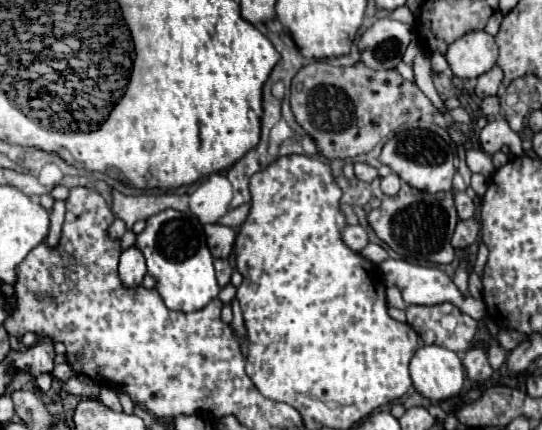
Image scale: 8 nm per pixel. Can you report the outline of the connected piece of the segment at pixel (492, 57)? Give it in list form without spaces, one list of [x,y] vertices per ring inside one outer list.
[[[468,31],[446,51],[446,61],[452,73],[460,79],[476,79],[496,65],[498,47],[486,31]]]

